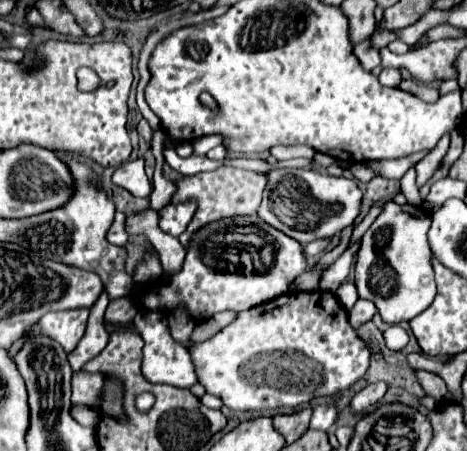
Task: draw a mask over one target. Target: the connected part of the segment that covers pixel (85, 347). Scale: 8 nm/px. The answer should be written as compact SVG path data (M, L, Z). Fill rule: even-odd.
M103 292L99 296L97 304L91 308L89 326L85 330L85 336L81 338L79 346L69 354L69 364L71 364L73 372L79 372L87 360L95 358L103 350L103 346L107 346L109 332L103 326L103 314L105 314L107 304L109 304L109 296L107 296L107 292Z

